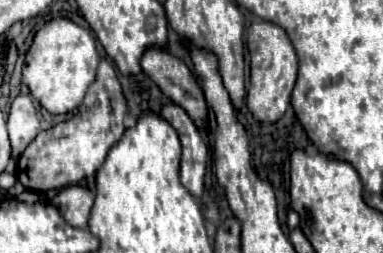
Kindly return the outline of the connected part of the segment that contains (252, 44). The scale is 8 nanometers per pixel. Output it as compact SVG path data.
M271 22L251 24L247 30L247 48L251 54L251 84L247 90L247 106L261 124L277 122L289 108L291 90L297 78L297 54L287 32Z

